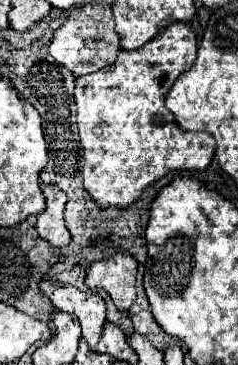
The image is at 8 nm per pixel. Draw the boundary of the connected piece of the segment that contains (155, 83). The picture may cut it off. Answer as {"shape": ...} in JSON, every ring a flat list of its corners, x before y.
{"shape":[[187,23,171,25,159,31,149,43,135,51,121,51,115,63,95,71,91,75,77,77,75,81,75,103,77,103,77,125,83,147,83,181,85,189,99,207,131,207,145,187,163,179,169,173,181,171,205,171,215,153,215,139,203,131,181,131,173,115,165,107,165,93,183,75,197,55,197,39]]}

